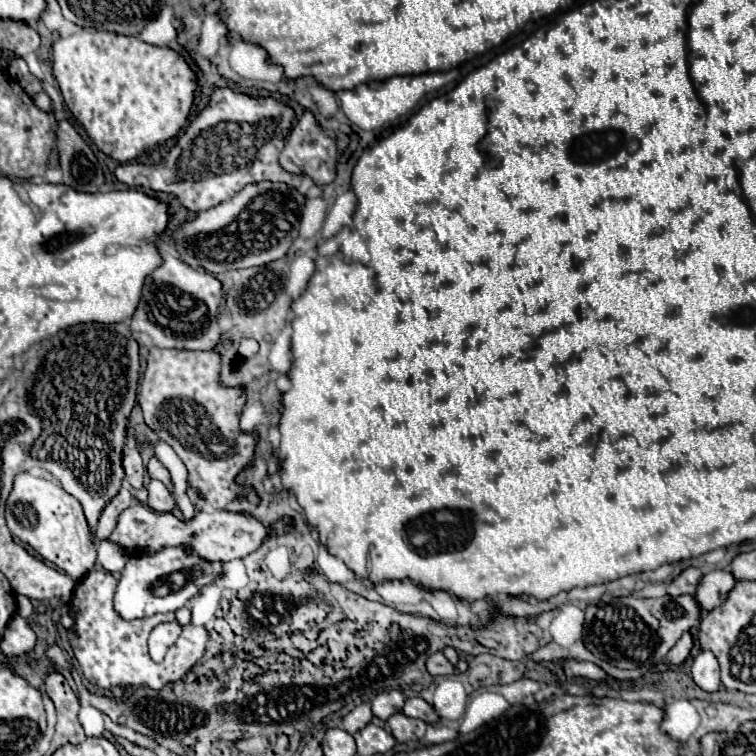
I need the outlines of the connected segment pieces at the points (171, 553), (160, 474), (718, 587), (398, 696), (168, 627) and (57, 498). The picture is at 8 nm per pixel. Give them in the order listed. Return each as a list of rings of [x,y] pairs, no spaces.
[[[166,547],[156,555],[138,555],[128,559],[120,573],[114,593],[114,609],[124,619],[150,617],[154,613],[170,613],[184,607],[200,587],[220,577],[222,563],[208,563],[204,559],[188,555],[182,547]]]
[[[150,457],[150,461],[148,461],[146,469],[148,469],[148,477],[150,477],[150,479],[158,479],[158,481],[162,481],[162,483],[168,487],[168,491],[170,491],[170,493],[174,491],[174,485],[172,485],[170,473],[168,473],[168,469],[160,463],[160,459],[158,459],[158,457]]]
[[[710,571],[702,577],[696,591],[696,599],[702,605],[702,609],[712,611],[716,605],[724,603],[724,597],[728,597],[734,585],[736,585],[736,579],[732,577],[732,573]]]
[[[400,691],[380,693],[372,701],[372,713],[382,721],[386,721],[390,715],[402,711],[402,707],[404,707],[404,695]]]
[[[176,621],[156,625],[156,627],[152,629],[152,633],[150,633],[150,639],[148,639],[150,657],[152,657],[154,661],[160,661],[160,659],[166,655],[168,647],[178,639],[178,635],[180,635],[180,625],[178,625]]]
[[[18,473],[6,503],[12,509],[12,513],[6,513],[10,533],[16,535],[22,543],[28,543],[46,561],[52,561],[58,569],[66,571],[74,581],[82,579],[88,571],[94,569],[98,543],[94,541],[82,505],[60,485],[32,477],[30,473]]]

